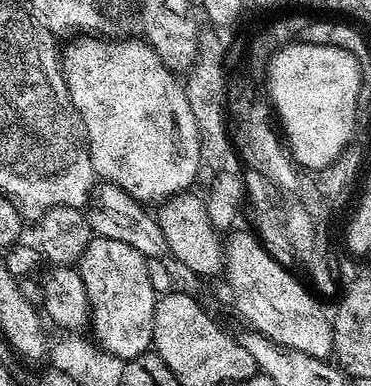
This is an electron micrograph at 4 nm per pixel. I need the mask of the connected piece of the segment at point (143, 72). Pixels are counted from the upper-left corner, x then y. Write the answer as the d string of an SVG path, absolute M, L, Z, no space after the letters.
M96 38L71 39L67 43L70 45L60 52L62 77L68 86L72 106L76 106L82 115L95 177L126 191L139 204L151 206L178 192L187 191L193 185L199 165L199 139L196 118L192 118L192 109L188 107L183 81L167 70L149 44L141 39L130 39L121 42Z

